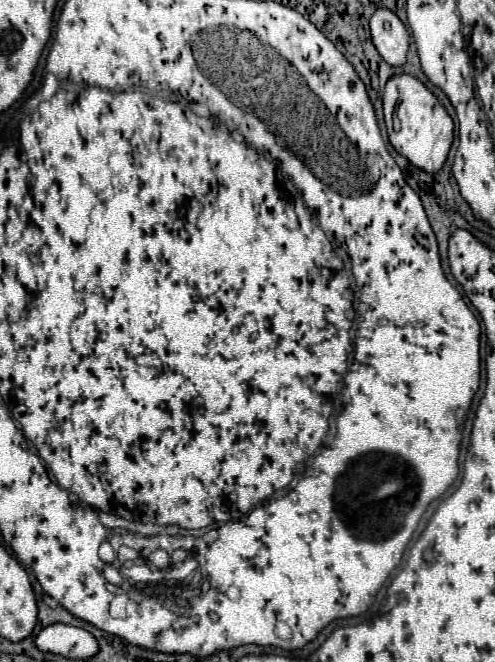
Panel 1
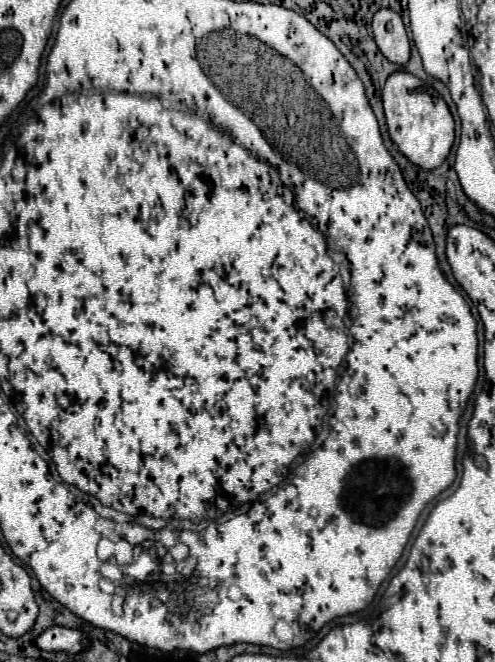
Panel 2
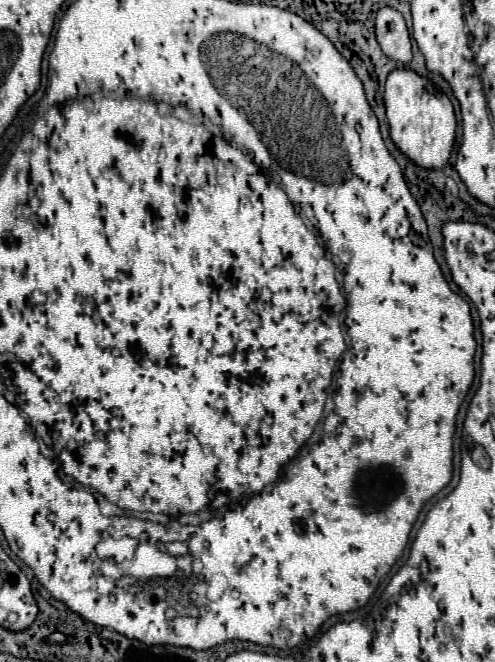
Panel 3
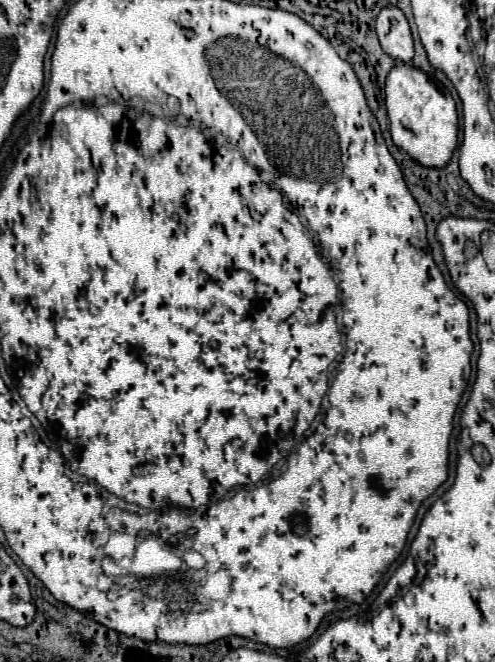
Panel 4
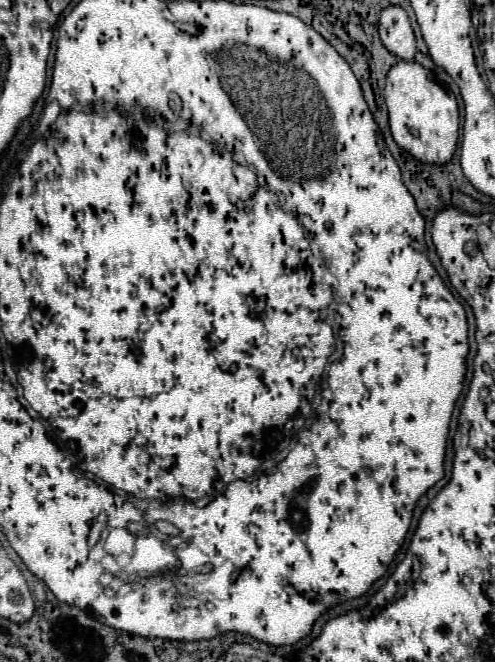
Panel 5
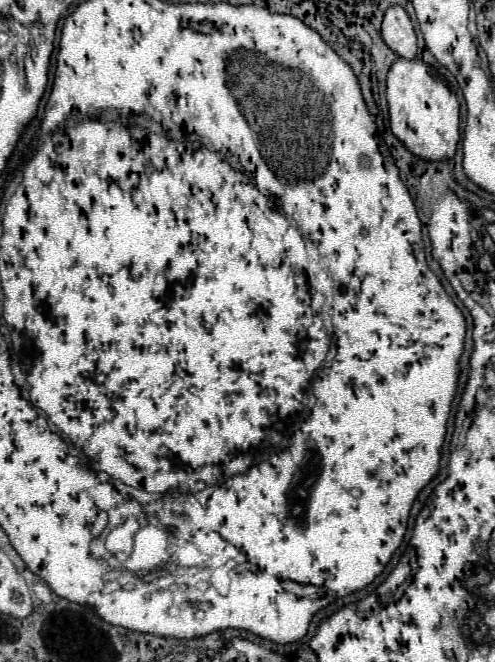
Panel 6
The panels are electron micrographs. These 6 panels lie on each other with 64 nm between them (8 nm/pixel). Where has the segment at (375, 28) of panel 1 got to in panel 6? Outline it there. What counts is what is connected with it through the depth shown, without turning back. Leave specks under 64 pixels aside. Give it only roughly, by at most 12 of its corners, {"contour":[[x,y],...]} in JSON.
{"contour":[[390,6],[382,38],[400,58],[416,58],[416,34],[402,6]]}

